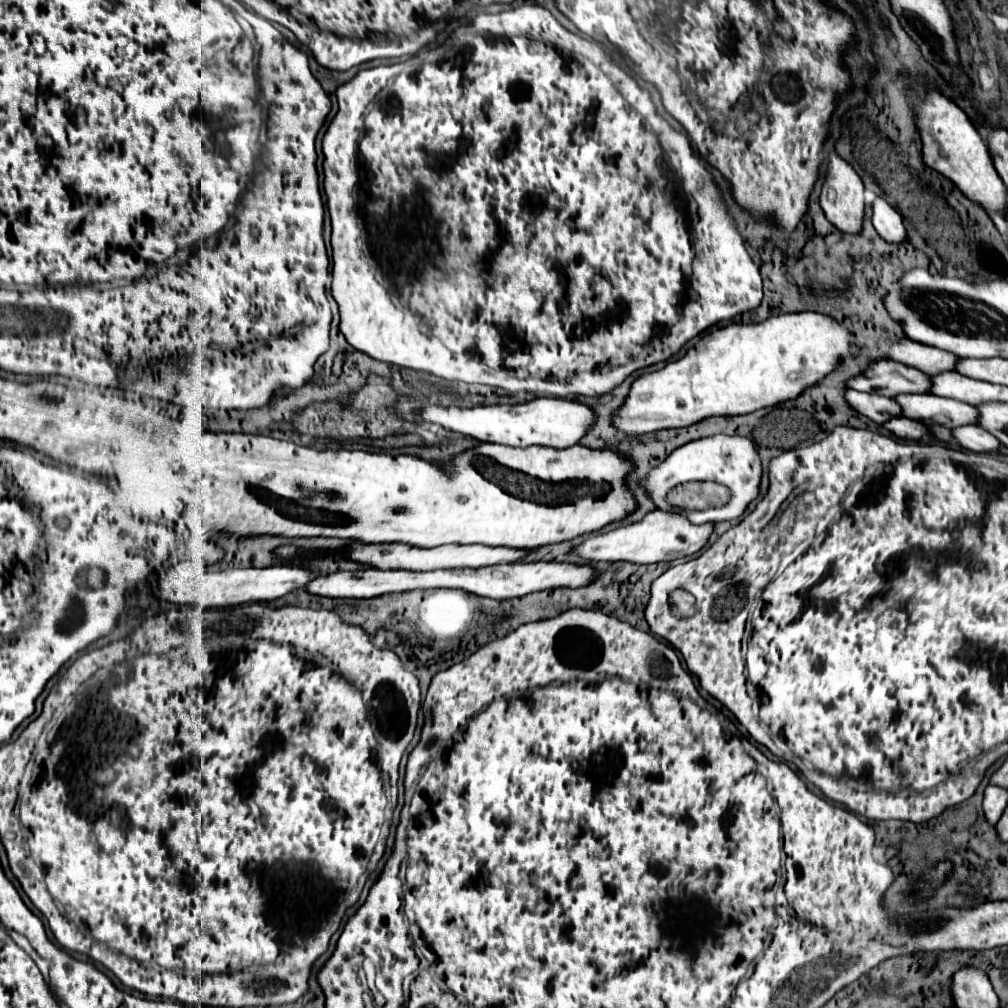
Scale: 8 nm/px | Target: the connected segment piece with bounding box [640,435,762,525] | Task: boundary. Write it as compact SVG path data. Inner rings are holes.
M712 435L704 439L690 441L678 449L674 449L664 461L654 465L646 477L640 481L640 487L646 491L650 501L656 509L668 511L670 505L664 501L666 493L684 481L714 481L720 485L726 485L730 491L730 501L720 509L706 509L704 515L686 515L686 519L694 525L702 523L718 523L718 521L730 521L744 513L748 503L758 495L762 465L758 459L758 453L754 451L754 445L750 439L740 437L728 437L728 435Z

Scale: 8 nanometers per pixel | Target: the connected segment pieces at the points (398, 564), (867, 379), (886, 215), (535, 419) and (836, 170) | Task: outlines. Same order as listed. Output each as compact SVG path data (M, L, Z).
M354 541L348 549L348 555L360 563L370 563L378 569L412 569L412 571L432 571L432 569L456 569L456 567L488 567L496 563L510 563L524 557L522 549L506 549L506 547L484 547L484 545L442 545L436 549L418 549L404 543L394 545L366 545Z
M872 361L862 375L852 377L846 385L856 391L894 397L900 393L928 393L928 375L922 371L896 363L896 361Z
M874 197L872 201L872 225L878 231L878 235L890 243L908 239L900 213L894 211L882 197Z
M532 399L522 405L478 405L478 407L442 407L442 405L426 405L418 411L418 417L424 423L436 423L442 425L446 431L460 433L464 437L472 437L486 443L500 443L508 447L528 447L528 445L546 445L564 449L574 443L586 433L588 425L594 421L592 411L578 403L568 399Z
M834 151L828 157L820 207L826 219L840 231L858 233L862 229L864 185L856 171Z

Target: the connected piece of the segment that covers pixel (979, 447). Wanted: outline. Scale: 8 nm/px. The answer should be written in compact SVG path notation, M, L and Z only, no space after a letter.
M962 425L962 427L954 427L952 429L952 437L958 441L958 445L962 445L968 451L998 451L1000 441L994 435L988 435L988 431L984 431L982 427L976 425Z

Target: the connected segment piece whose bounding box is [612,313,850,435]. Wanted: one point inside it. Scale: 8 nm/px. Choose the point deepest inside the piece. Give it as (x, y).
(736, 369)

